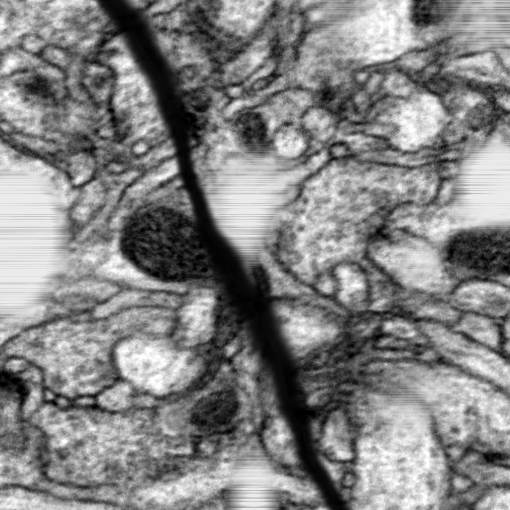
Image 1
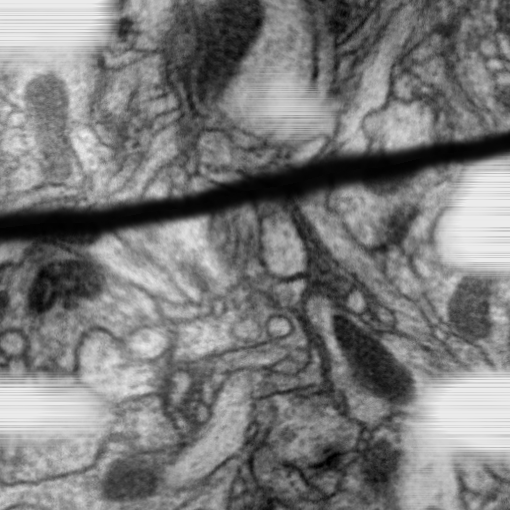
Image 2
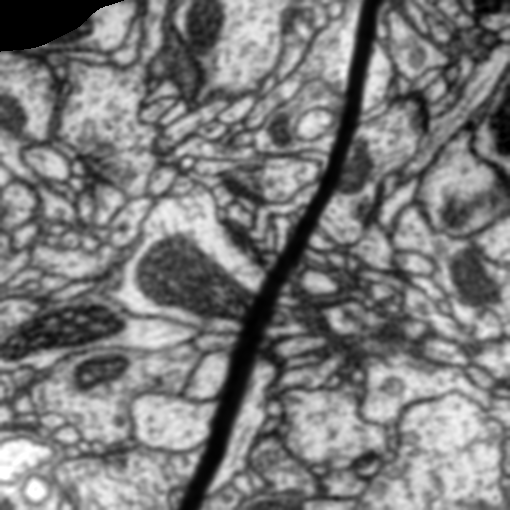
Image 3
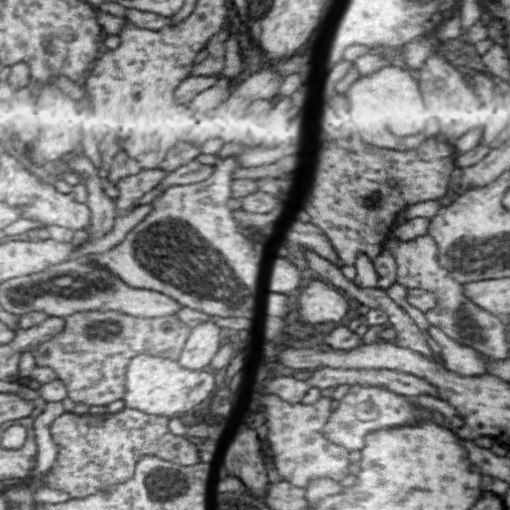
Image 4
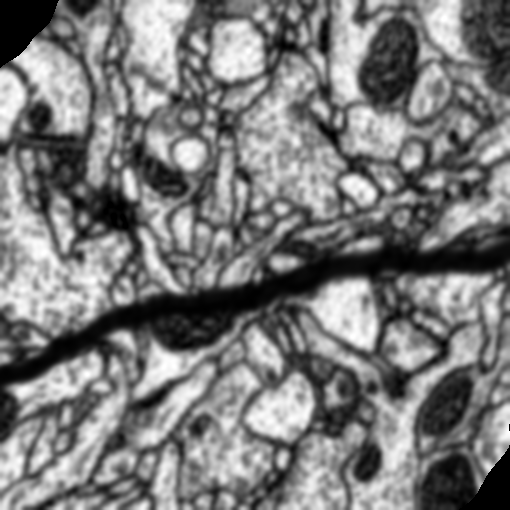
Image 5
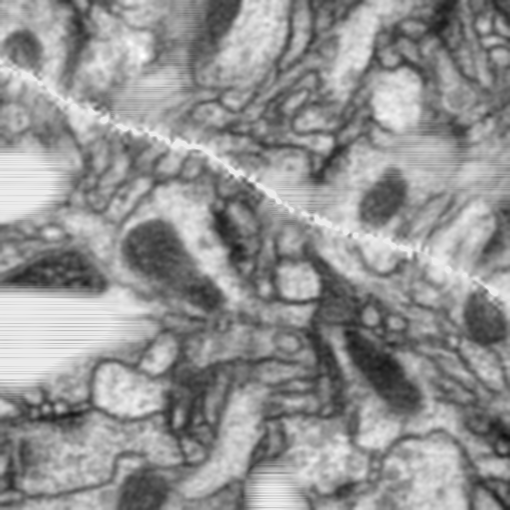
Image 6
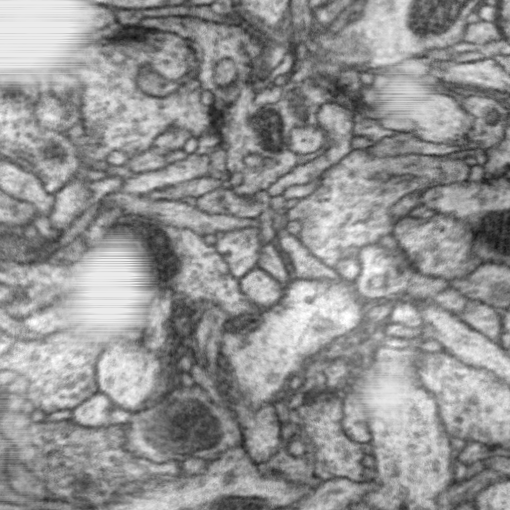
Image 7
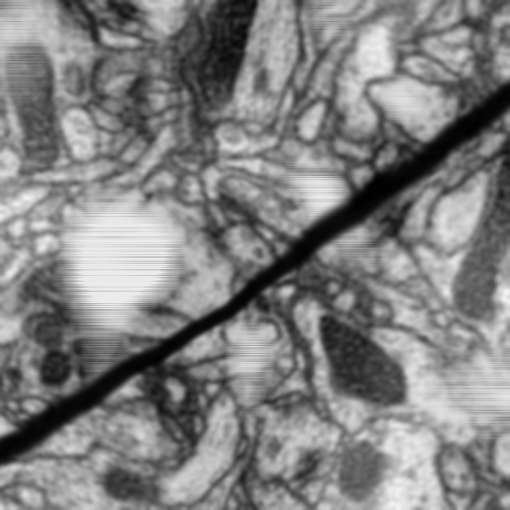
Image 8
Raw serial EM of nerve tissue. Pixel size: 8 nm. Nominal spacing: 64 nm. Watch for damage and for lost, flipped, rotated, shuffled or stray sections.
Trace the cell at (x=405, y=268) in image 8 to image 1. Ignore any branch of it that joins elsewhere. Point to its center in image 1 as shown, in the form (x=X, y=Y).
(x=435, y=310)

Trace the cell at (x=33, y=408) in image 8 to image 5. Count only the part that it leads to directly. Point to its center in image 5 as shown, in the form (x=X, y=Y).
(x=204, y=504)

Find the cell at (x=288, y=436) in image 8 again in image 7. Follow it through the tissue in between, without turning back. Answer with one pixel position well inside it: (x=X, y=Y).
(x=337, y=456)

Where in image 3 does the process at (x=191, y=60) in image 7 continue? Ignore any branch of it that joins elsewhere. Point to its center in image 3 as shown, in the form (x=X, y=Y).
(x=101, y=118)

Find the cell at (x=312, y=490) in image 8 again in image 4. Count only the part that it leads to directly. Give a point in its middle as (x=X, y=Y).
(x=281, y=498)

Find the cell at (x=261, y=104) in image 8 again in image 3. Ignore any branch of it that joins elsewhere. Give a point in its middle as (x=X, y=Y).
(x=232, y=27)

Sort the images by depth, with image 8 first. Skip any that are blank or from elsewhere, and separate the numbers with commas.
8, 2, 6, 3, 4, 5, 1, 7

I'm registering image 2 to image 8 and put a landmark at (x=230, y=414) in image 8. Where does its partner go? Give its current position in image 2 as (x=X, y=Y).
(x=237, y=402)

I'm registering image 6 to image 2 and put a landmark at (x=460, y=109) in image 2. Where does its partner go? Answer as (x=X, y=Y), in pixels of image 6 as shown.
(x=449, y=79)

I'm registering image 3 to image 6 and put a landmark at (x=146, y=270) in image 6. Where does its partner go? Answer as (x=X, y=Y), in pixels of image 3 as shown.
(x=175, y=293)

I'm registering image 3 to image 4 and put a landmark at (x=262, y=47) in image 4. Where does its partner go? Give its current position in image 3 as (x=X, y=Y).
(x=218, y=60)

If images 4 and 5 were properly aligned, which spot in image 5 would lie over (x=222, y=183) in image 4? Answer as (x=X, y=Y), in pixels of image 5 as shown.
(x=175, y=284)

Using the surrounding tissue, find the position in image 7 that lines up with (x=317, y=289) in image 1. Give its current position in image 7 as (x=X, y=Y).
(x=339, y=273)

